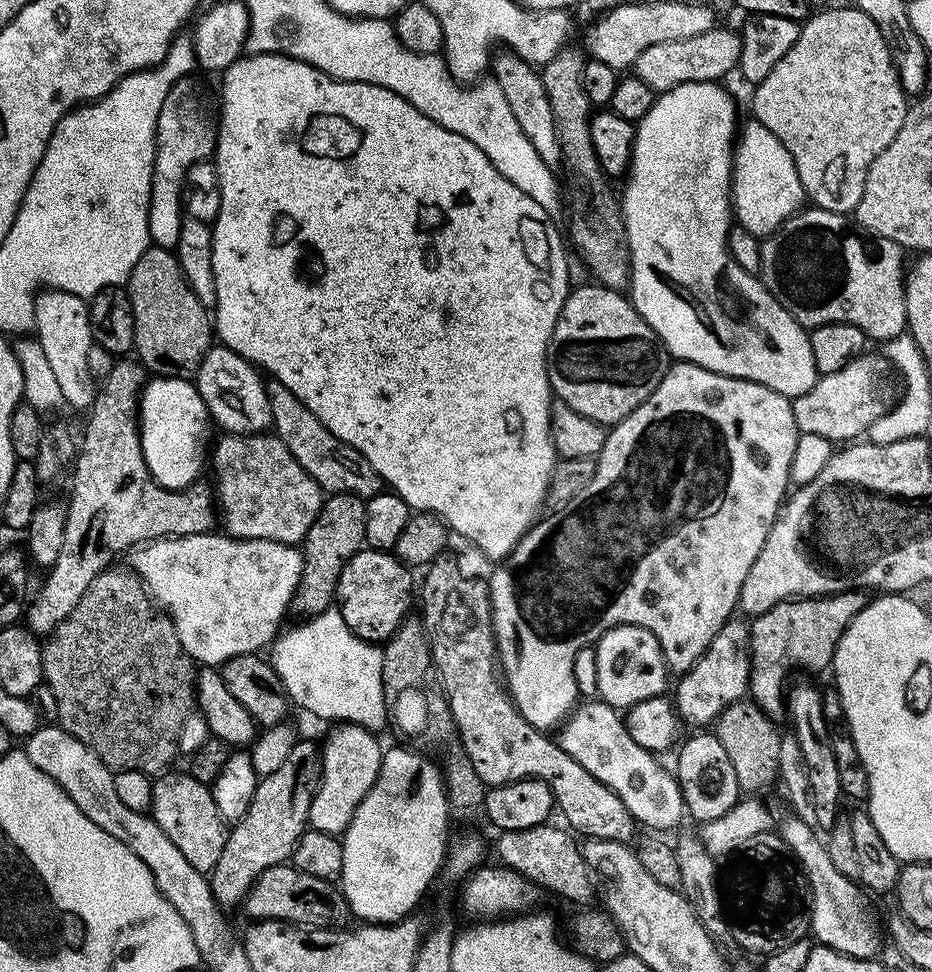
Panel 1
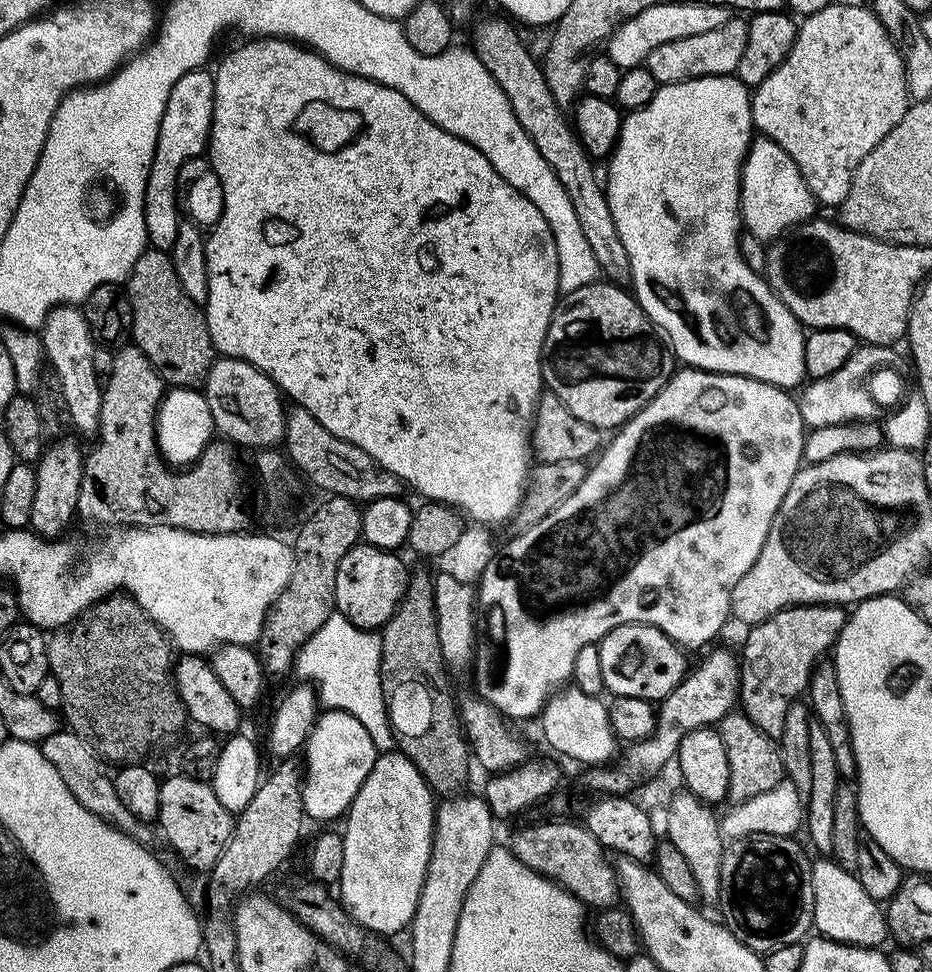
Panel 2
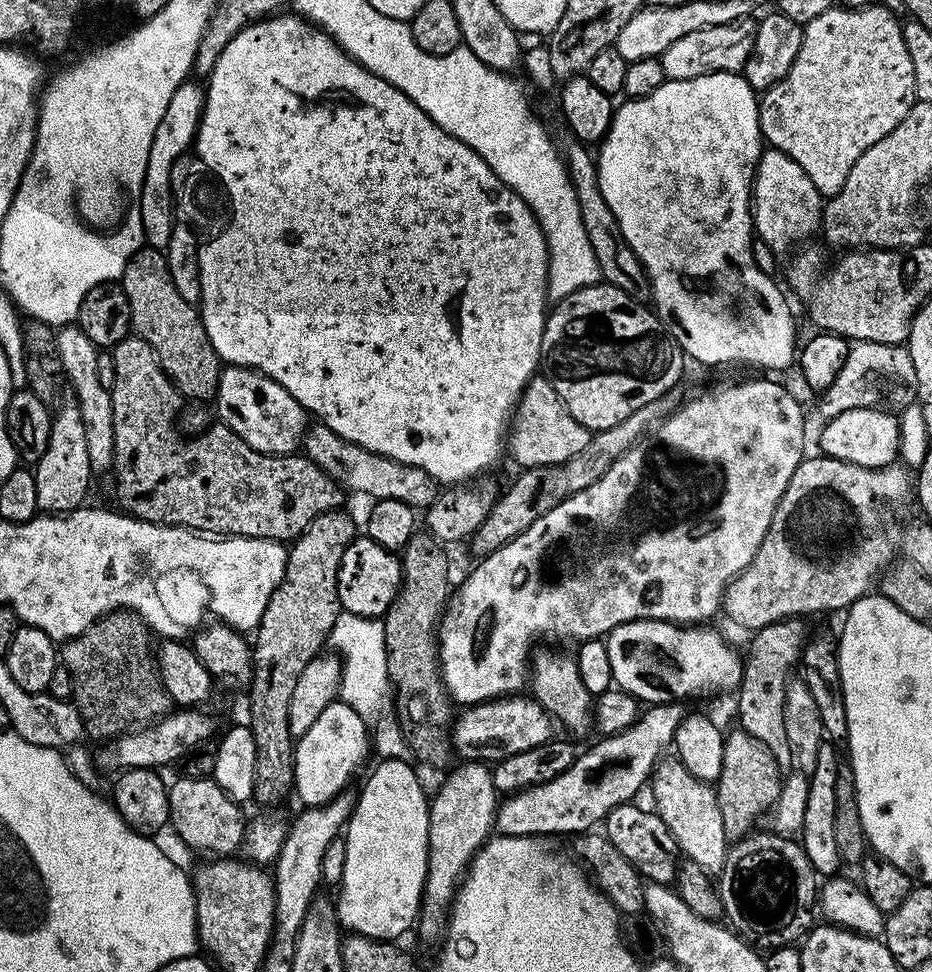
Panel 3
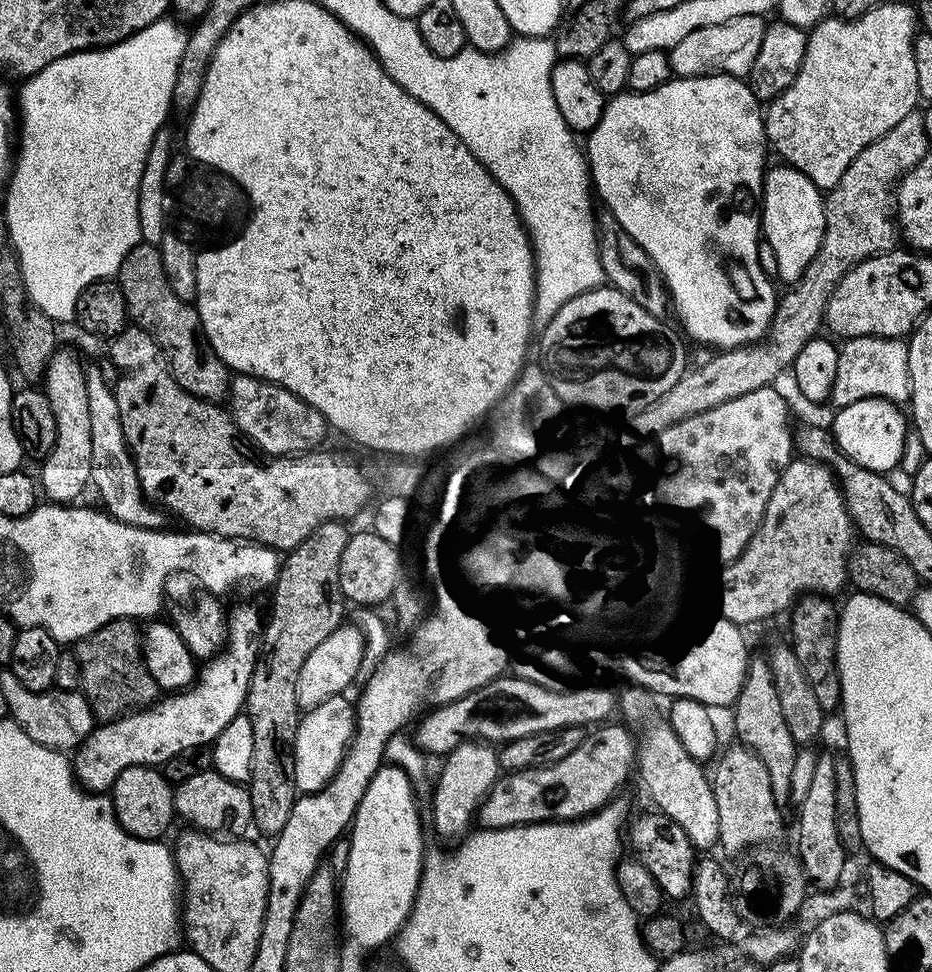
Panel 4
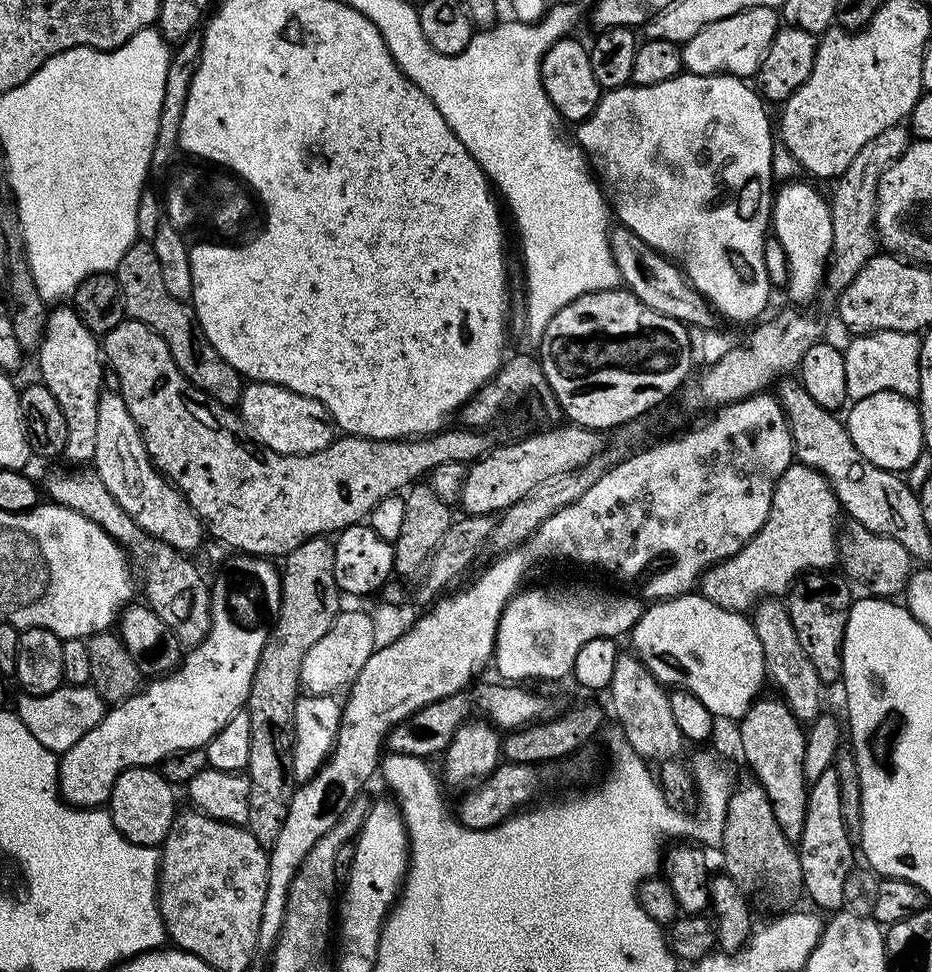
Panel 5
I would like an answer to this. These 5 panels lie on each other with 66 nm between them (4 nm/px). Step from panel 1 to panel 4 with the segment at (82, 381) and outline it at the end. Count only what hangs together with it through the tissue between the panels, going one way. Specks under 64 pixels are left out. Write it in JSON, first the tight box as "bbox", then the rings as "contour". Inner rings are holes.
{"bbox":[86,366,165,529],"contour":[[[96,366],[89,367],[86,372],[86,395],[90,397],[90,432],[94,438],[94,455],[90,457],[92,463],[93,489],[108,495],[112,503],[111,511],[116,519],[127,521],[137,528],[159,529],[164,520],[165,513],[159,507],[150,506],[140,490],[140,479],[136,474],[136,462],[127,444],[124,442],[118,402],[113,389],[102,382],[102,376]],[[164,515],[164,516],[163,516]]]}

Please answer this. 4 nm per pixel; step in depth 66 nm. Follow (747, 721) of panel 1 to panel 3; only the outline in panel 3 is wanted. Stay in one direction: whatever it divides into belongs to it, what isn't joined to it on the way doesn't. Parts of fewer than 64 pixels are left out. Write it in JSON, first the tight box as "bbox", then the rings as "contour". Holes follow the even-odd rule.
{"bbox":[714,730,782,841],"contour":[[[742,730],[728,732],[724,738],[722,750],[722,770],[720,777],[714,781],[718,810],[722,810],[722,826],[726,830],[729,841],[744,839],[757,827],[760,815],[771,813],[779,800],[782,783],[782,766],[766,750],[754,734],[746,734]]]}

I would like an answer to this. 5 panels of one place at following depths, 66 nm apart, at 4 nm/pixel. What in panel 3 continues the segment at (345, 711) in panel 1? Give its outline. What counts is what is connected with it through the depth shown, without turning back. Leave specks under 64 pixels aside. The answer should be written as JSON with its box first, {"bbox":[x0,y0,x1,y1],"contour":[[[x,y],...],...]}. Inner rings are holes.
{"bbox":[330,611,408,760],"contour":[[[341,611],[338,622],[334,622],[332,627],[330,644],[337,648],[335,651],[342,661],[339,699],[350,706],[350,710],[354,710],[354,714],[358,714],[358,718],[362,718],[362,722],[368,727],[371,751],[375,755],[377,752],[380,760],[408,760],[408,737],[405,729],[400,729],[401,721],[394,707],[394,689],[388,678],[383,619],[371,620]]]}

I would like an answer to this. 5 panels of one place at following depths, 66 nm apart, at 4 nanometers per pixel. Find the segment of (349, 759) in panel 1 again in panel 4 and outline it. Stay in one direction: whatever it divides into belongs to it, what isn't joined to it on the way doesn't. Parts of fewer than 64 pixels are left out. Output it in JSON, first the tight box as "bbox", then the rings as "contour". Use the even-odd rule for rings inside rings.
{"bbox":[290,694,356,793],"contour":[[[344,694],[326,698],[326,702],[307,709],[301,715],[290,749],[290,771],[297,793],[322,790],[322,786],[334,778],[338,766],[344,761],[348,743],[352,741],[352,731],[356,729],[356,710],[353,701],[348,701],[348,698]]]}

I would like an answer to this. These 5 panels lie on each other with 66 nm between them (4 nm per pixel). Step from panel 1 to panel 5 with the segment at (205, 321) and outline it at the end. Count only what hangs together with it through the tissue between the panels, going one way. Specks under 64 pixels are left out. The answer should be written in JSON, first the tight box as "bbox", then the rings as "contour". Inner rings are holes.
{"bbox":[114,239,245,409],"contour":[[[137,239],[129,246],[126,254],[122,254],[122,262],[118,262],[114,273],[118,286],[122,290],[122,302],[127,319],[137,320],[150,330],[154,330],[170,346],[170,354],[182,370],[182,374],[198,390],[202,390],[208,399],[217,405],[235,409],[244,392],[245,377],[240,375],[218,350],[206,338],[192,311],[191,303],[174,298],[170,290],[166,290],[166,282],[162,282],[162,266],[158,262],[158,254],[154,254],[154,246],[147,240]]]}

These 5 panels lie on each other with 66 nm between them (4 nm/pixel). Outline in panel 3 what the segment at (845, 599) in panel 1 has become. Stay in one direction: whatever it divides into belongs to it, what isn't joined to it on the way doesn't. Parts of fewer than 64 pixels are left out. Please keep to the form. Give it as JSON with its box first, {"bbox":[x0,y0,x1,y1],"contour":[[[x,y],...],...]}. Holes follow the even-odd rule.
{"bbox":[736,619,810,766],"contour":[[[803,619],[779,620],[765,628],[755,629],[751,633],[752,641],[748,644],[748,653],[742,656],[740,682],[736,696],[736,716],[740,719],[739,727],[746,734],[754,734],[758,742],[774,754],[781,766],[791,765],[790,746],[786,742],[786,722],[782,722],[784,695],[793,668],[799,665],[804,645],[810,639],[810,631]]]}

